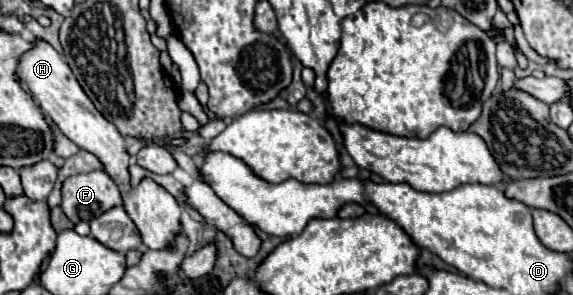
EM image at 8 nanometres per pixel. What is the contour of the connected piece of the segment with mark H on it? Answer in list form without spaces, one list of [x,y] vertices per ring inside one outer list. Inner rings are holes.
[[[35,41],[35,47],[23,55],[19,63],[19,75],[21,81],[31,89],[35,101],[39,107],[53,119],[53,123],[63,131],[65,137],[69,137],[79,149],[85,149],[93,153],[101,163],[107,175],[111,175],[119,187],[131,185],[129,175],[129,151],[125,137],[119,133],[119,129],[107,121],[91,103],[91,99],[81,89],[79,81],[75,79],[69,65],[63,61],[63,57],[45,41]]]

